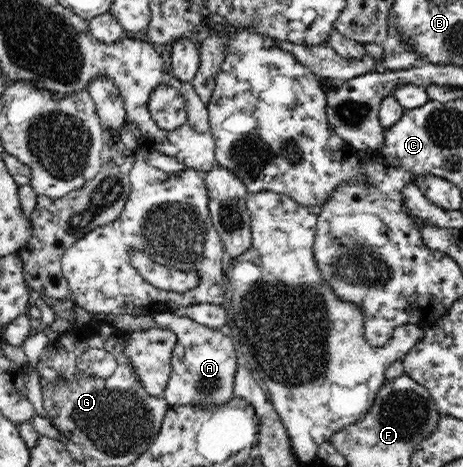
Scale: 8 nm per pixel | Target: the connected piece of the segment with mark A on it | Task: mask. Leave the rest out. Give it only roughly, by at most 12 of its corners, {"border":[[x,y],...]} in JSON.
{"border":[[174,312],[171,406],[221,405],[235,396],[234,337]]}

